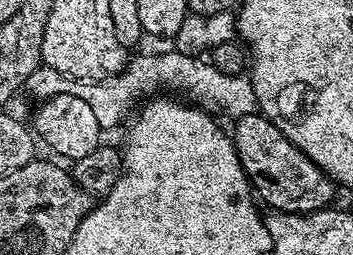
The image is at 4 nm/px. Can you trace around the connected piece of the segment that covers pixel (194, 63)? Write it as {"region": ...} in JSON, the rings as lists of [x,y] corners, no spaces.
{"region":[[[169,49],[164,53],[144,53],[131,56],[127,66],[111,79],[105,80],[109,86],[116,87],[118,95],[124,95],[124,105],[131,108],[136,99],[145,98],[162,87],[182,89],[194,97],[193,102],[201,110],[214,117],[224,115],[230,119],[255,114],[259,108],[257,95],[254,93],[251,78],[244,73],[230,75],[222,73],[212,62],[205,58],[183,54],[178,50]]]}

